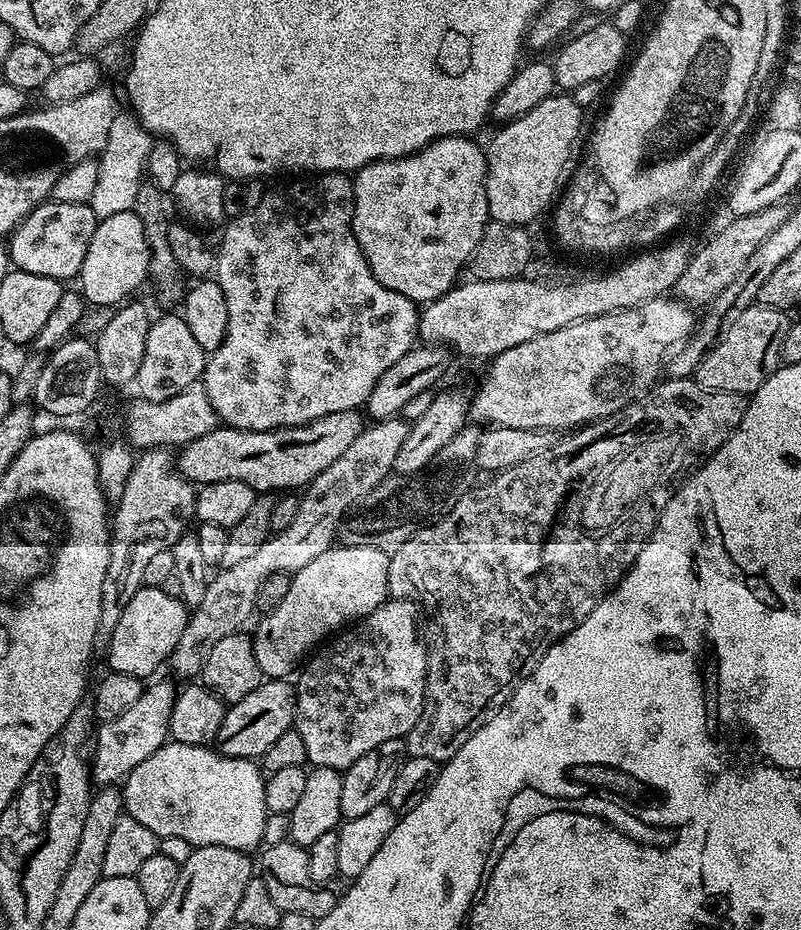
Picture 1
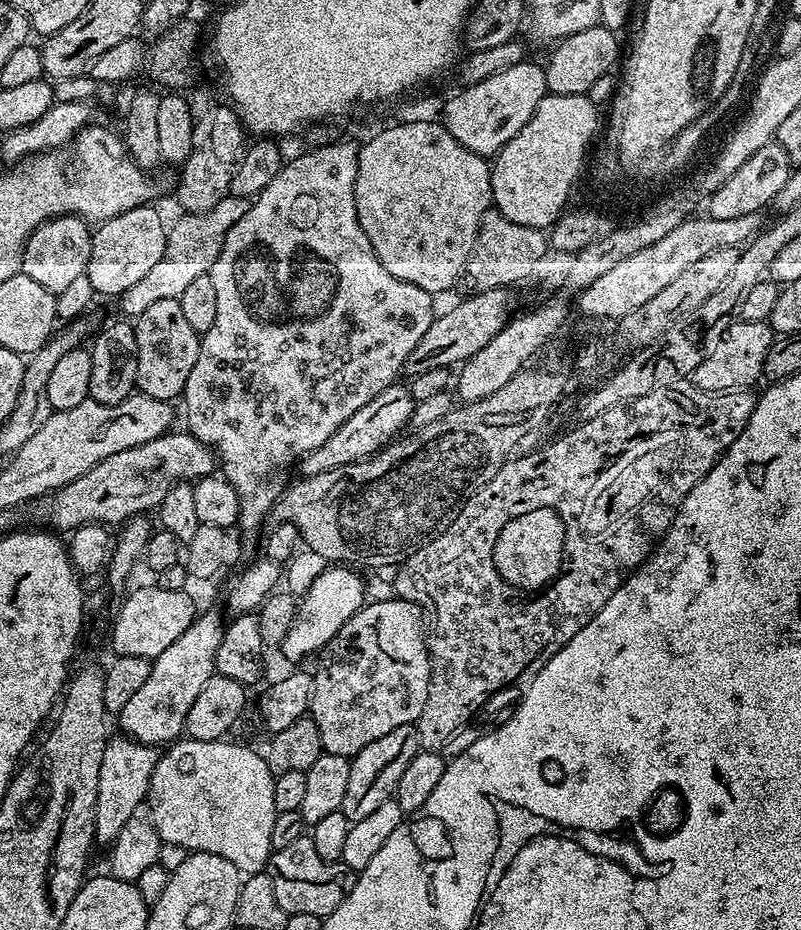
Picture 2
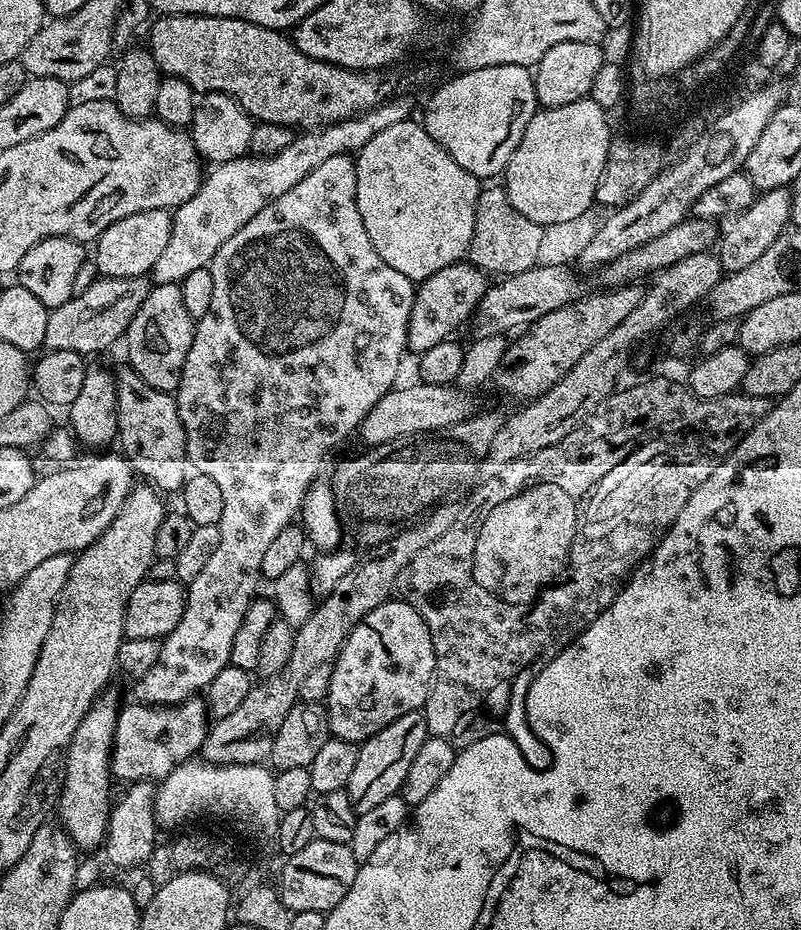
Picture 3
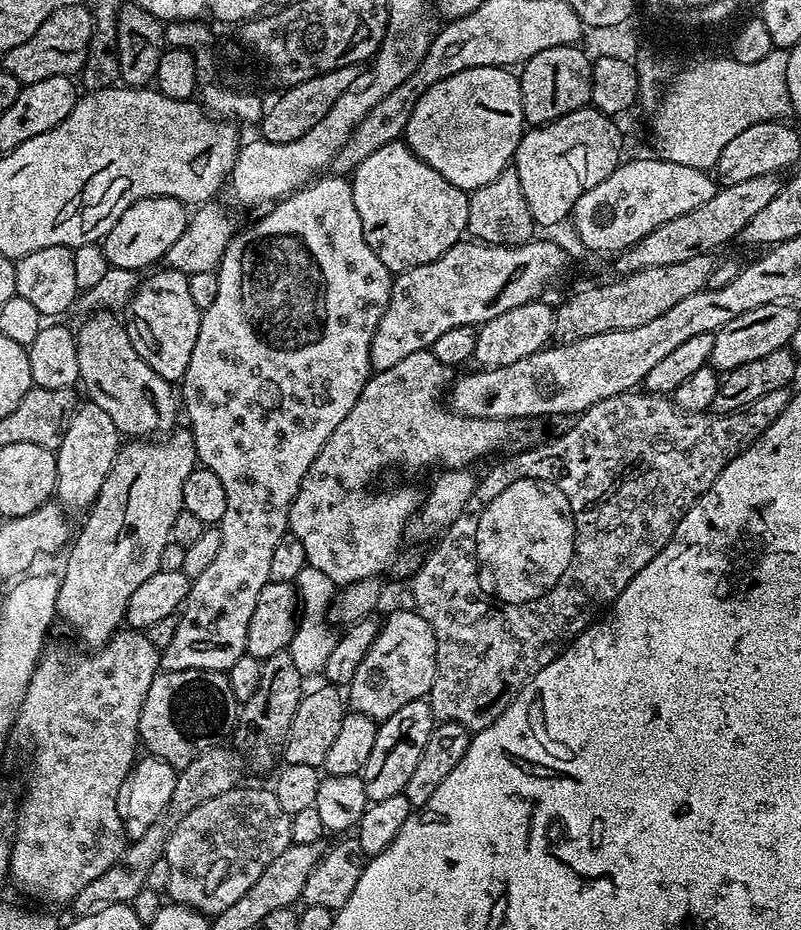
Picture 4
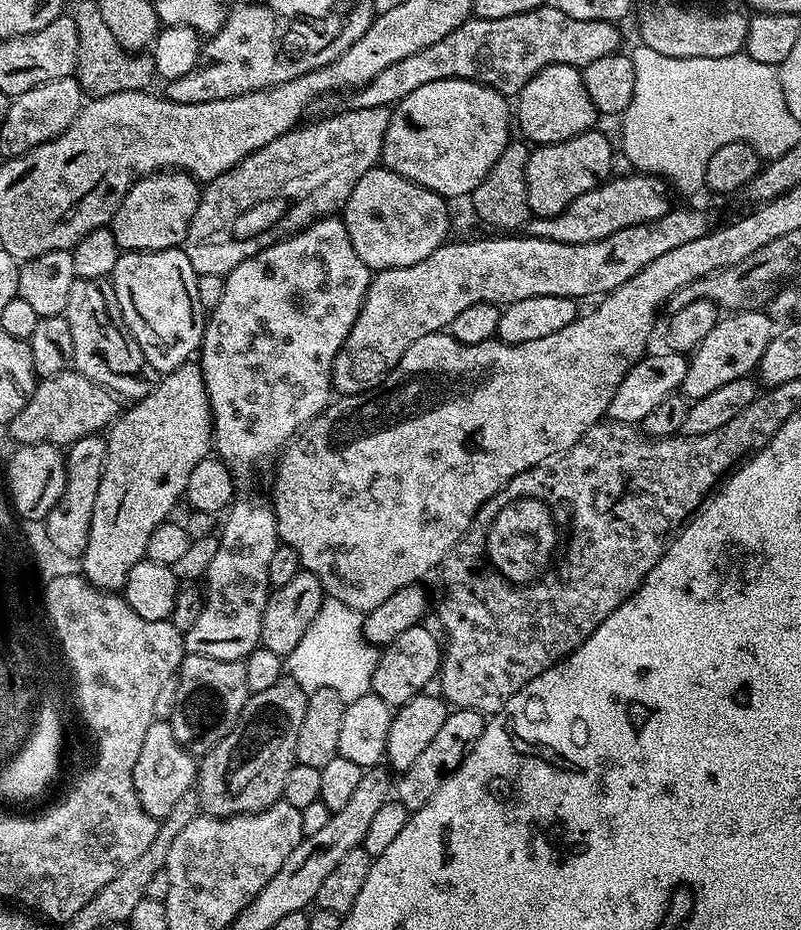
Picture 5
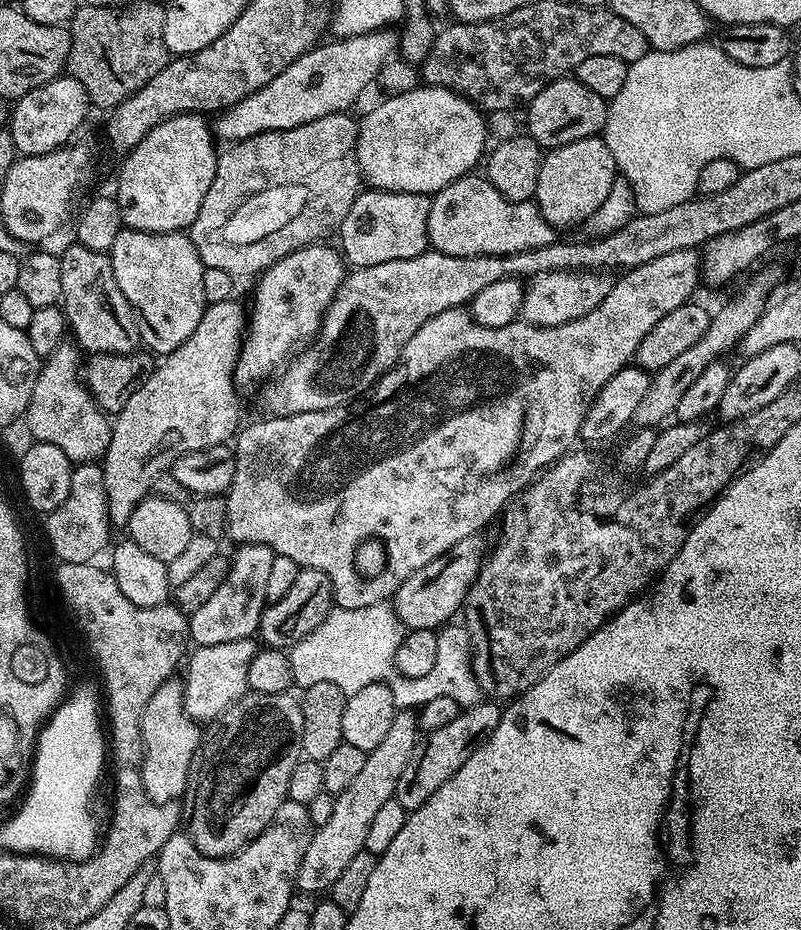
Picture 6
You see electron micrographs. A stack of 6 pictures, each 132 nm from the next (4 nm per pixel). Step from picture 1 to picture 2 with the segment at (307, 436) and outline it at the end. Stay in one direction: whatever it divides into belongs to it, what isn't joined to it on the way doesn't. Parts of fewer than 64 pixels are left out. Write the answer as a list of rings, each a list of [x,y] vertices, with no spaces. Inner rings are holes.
[[[399,383],[391,384],[386,390],[382,390],[382,394],[370,398],[370,402],[362,406],[362,410],[354,410],[354,414],[350,414],[350,418],[346,418],[346,422],[342,422],[342,426],[338,426],[338,430],[334,430],[334,434],[330,434],[330,438],[326,438],[322,446],[318,446],[318,450],[307,452],[298,462],[299,475],[304,478],[321,476],[347,464],[375,456],[409,427],[413,407],[412,394],[407,387]],[[169,430],[142,446],[118,450],[110,458],[102,458],[86,474],[74,478],[35,505],[36,512],[56,528],[75,530],[87,524],[123,525],[134,516],[143,516],[159,509],[162,498],[176,484],[195,482],[217,471],[218,461],[209,445],[198,442],[187,430]]]

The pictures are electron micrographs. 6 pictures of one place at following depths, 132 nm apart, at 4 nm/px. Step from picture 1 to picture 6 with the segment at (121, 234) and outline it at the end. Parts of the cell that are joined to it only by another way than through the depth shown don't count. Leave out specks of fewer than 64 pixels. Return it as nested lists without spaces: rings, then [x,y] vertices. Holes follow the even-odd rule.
[[[194,112],[172,116],[150,129],[123,157],[124,165],[114,191],[123,227],[143,232],[191,229],[216,173],[217,141],[204,120],[207,119],[203,115]]]

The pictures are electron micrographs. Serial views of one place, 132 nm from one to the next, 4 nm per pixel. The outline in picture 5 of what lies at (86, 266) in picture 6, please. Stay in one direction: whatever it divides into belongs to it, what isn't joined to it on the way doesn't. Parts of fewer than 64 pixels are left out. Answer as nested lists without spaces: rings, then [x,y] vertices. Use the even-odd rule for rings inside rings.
[[[76,279],[74,286],[70,286],[70,302],[66,302],[64,316],[70,326],[70,338],[74,341],[72,363],[75,371],[108,389],[113,396],[125,396],[128,402],[138,401],[152,392],[158,373],[150,362],[146,362],[138,342],[130,334],[111,279]]]

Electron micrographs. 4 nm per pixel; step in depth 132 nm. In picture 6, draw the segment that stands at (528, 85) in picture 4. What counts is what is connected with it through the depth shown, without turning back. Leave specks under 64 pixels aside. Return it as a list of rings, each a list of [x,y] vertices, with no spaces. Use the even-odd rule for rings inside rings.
[[[561,78],[550,82],[532,100],[527,101],[528,128],[527,135],[538,142],[541,149],[551,150],[578,142],[582,138],[600,136],[608,117],[609,101],[604,100],[590,86],[582,86],[575,78]]]

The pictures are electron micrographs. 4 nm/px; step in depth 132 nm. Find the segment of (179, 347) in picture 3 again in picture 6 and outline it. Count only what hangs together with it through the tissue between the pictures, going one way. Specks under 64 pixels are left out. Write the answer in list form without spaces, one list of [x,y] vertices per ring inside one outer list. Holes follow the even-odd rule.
[[[121,227],[110,253],[114,282],[136,313],[140,343],[149,353],[178,350],[202,318],[206,301],[202,294],[205,266],[191,235],[184,232],[143,232]]]

